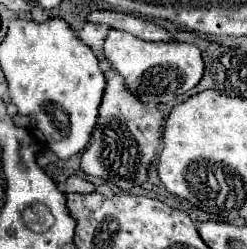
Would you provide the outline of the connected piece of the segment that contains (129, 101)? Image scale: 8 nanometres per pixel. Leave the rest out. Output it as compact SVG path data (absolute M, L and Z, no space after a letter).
M85 23L85 27L77 31L77 37L85 45L89 45L97 55L97 59L101 61L107 77L107 87L103 93L103 101L99 105L99 119L93 131L93 143L81 157L81 169L87 175L111 181L121 191L131 191L135 185L141 185L147 179L147 167L155 159L159 147L163 115L157 109L145 109L135 95L129 95L129 91L125 91L121 77L113 69L109 69L105 57L101 55L101 43L107 31L109 27L97 23Z

